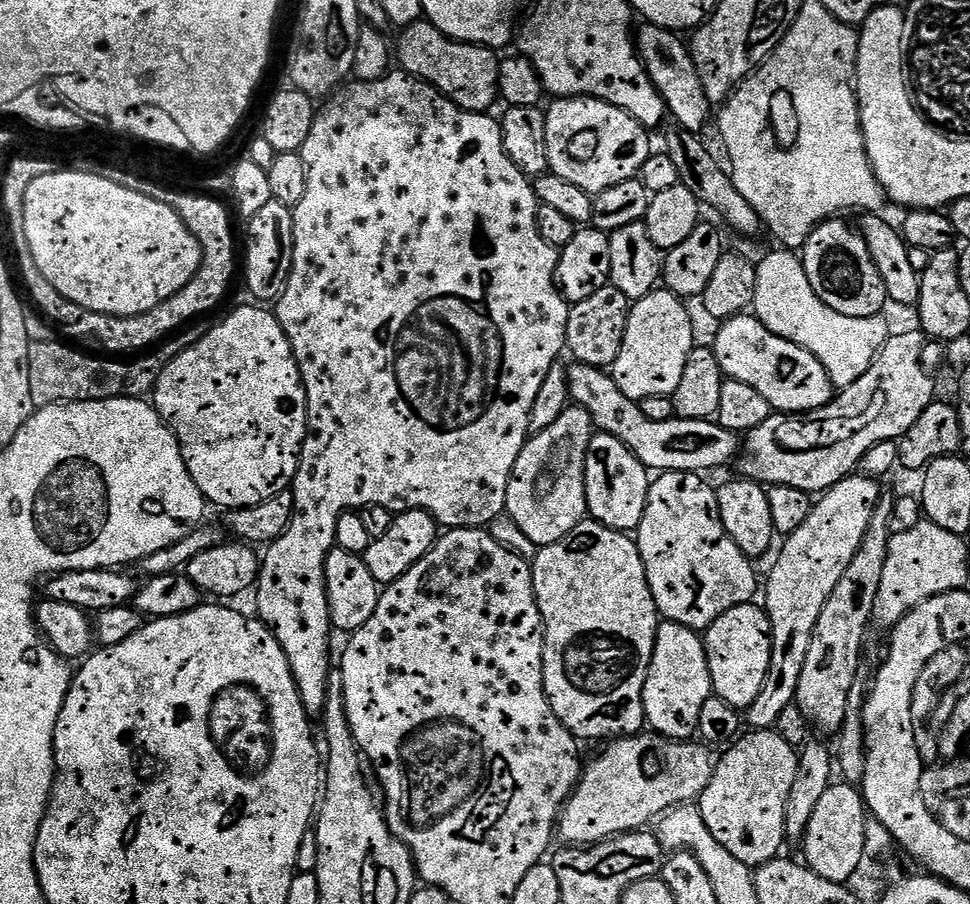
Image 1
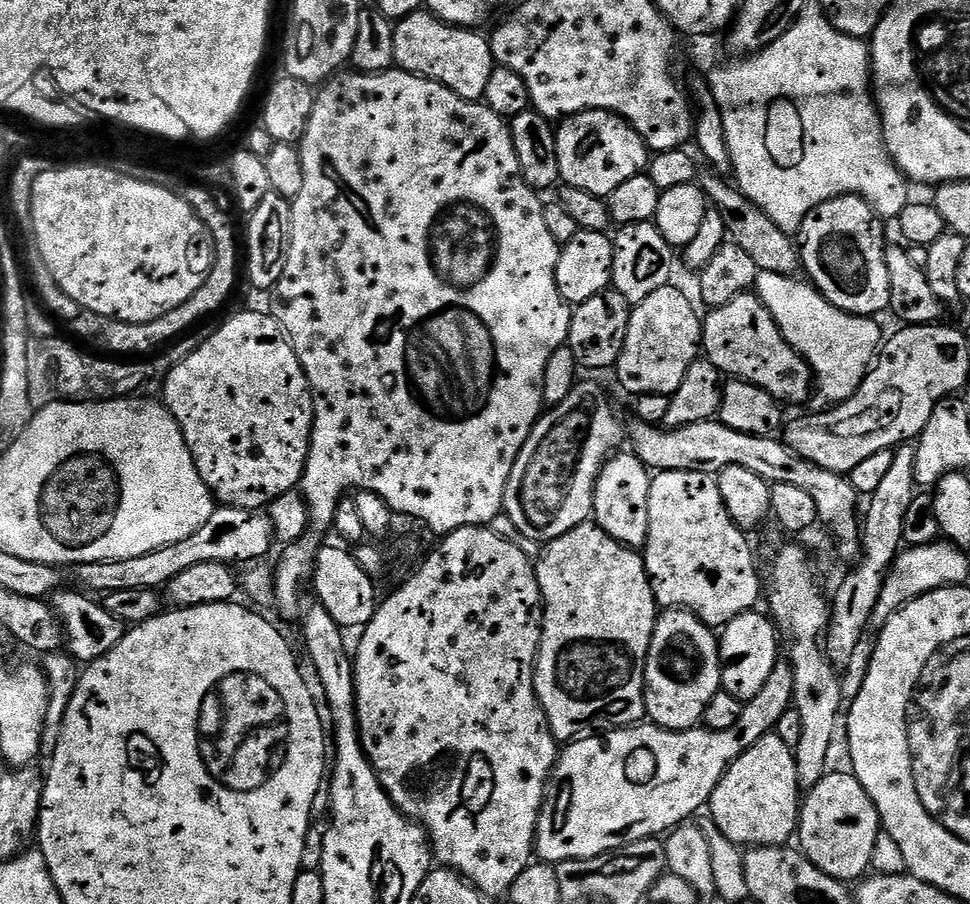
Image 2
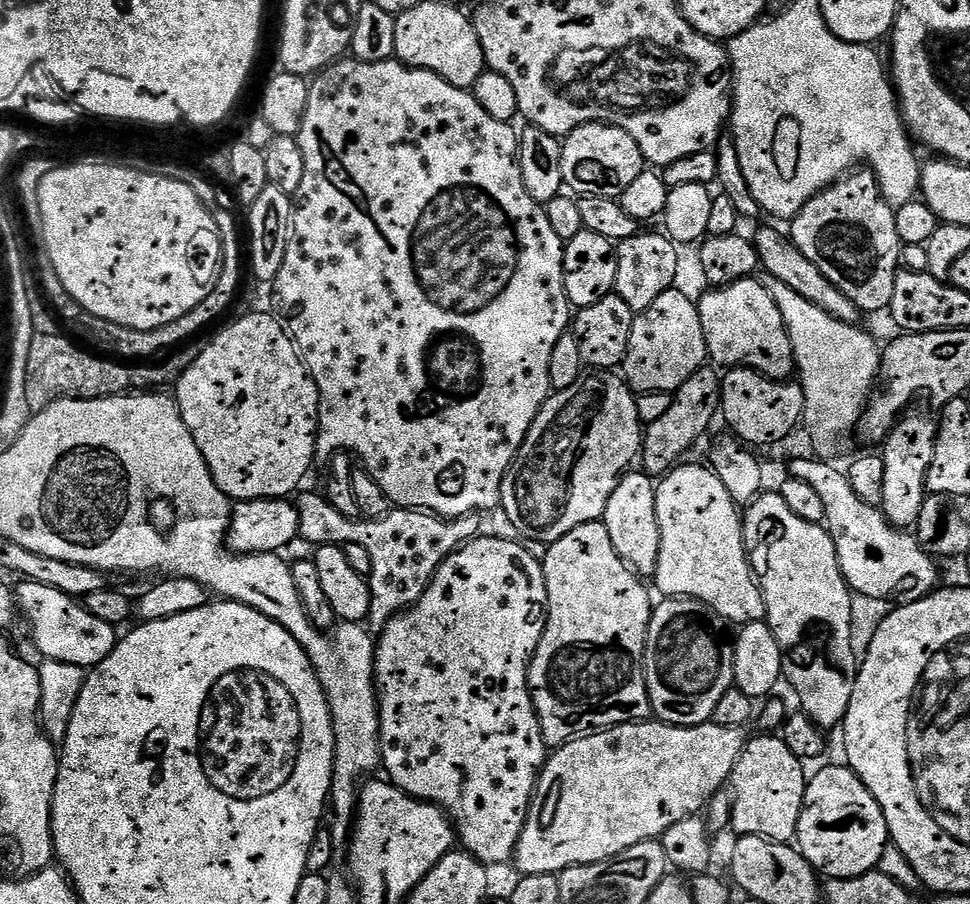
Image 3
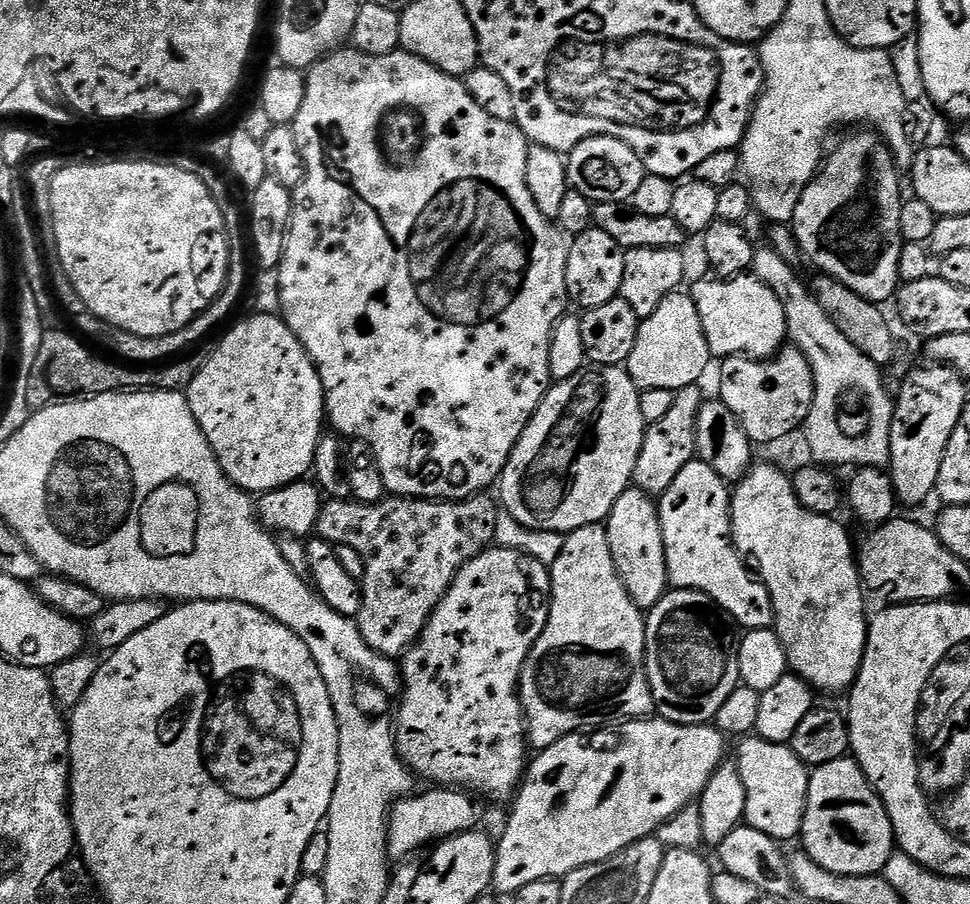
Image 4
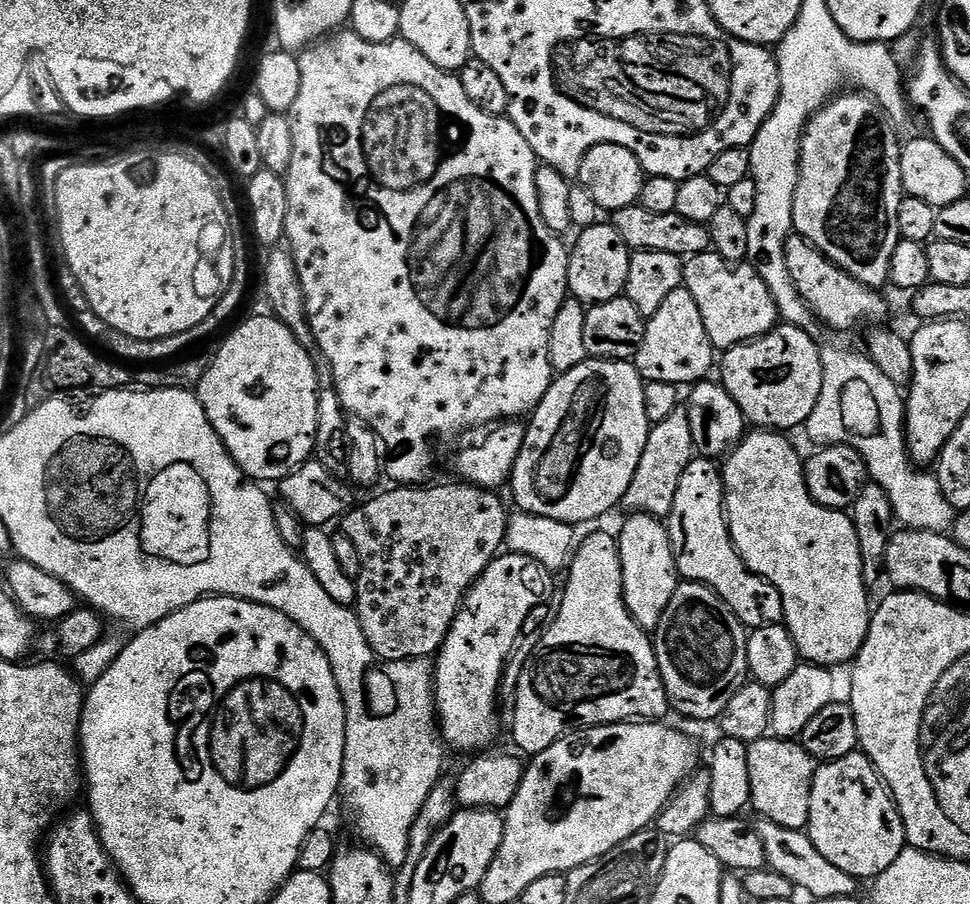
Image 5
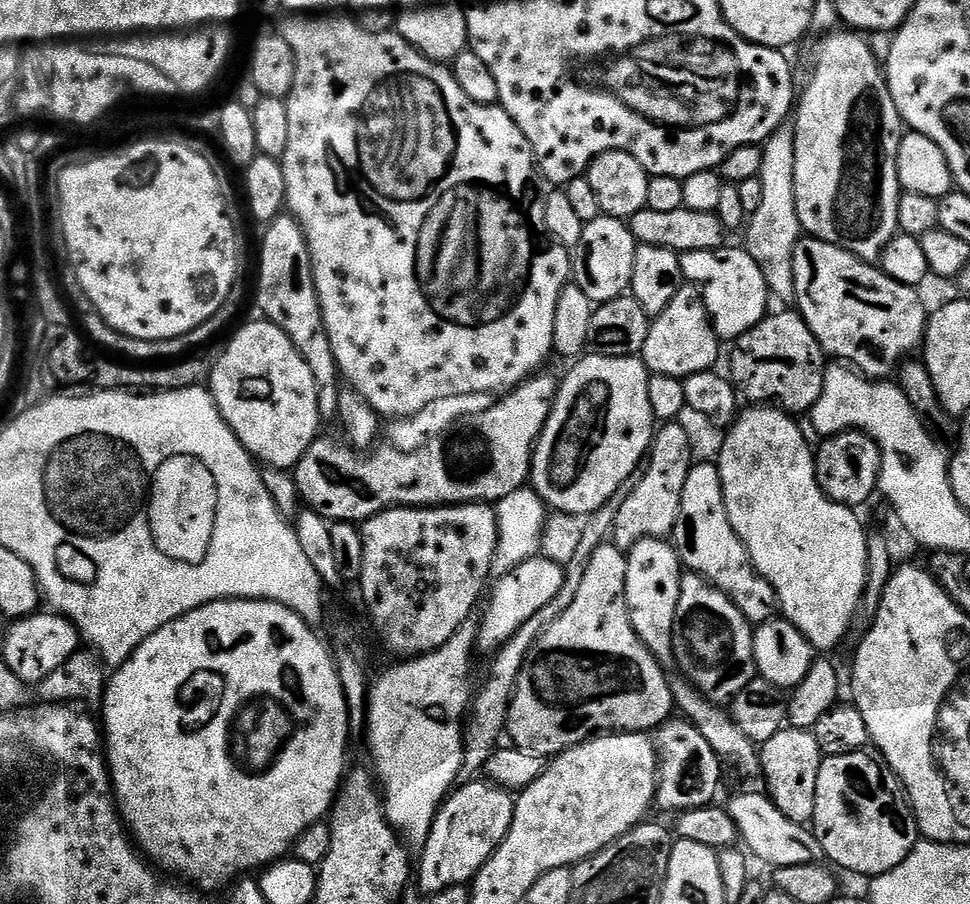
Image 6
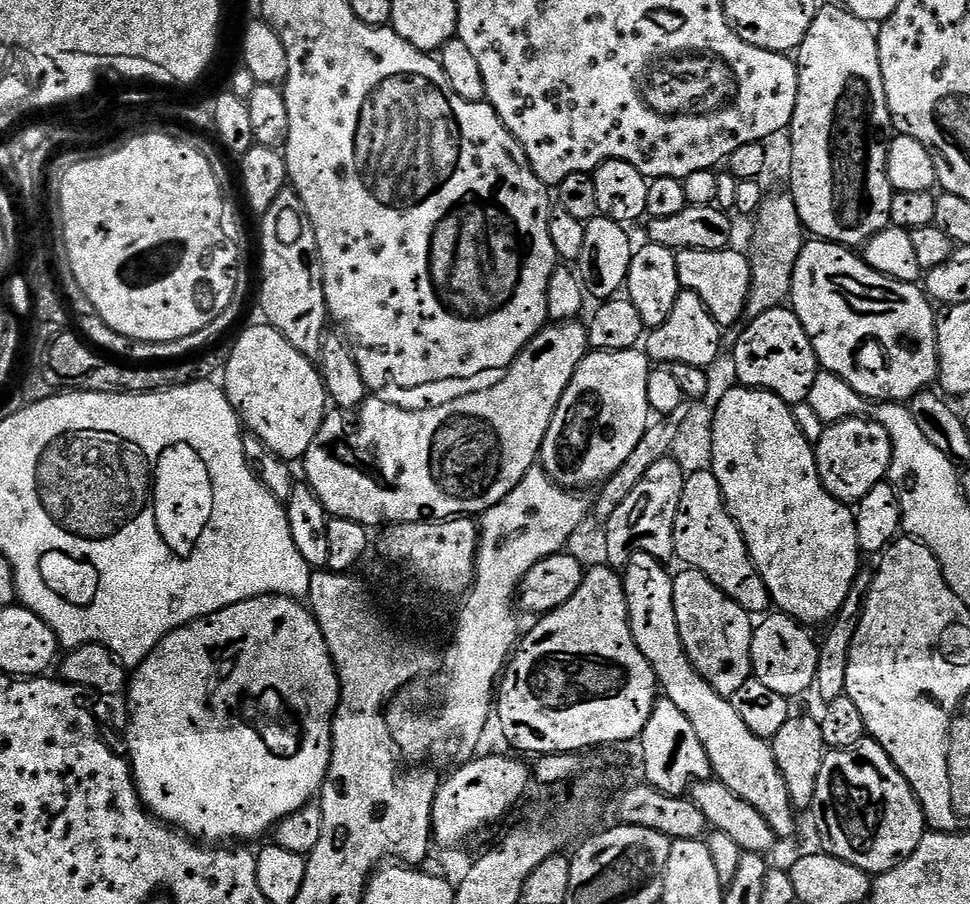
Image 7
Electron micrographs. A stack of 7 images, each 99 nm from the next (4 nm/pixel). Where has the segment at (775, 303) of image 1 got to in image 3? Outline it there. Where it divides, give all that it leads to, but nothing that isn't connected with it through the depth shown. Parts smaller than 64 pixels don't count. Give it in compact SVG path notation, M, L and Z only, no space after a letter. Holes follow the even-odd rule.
M764 274L759 281L763 288L770 290L774 302L778 302L778 310L782 310L786 322L798 376L800 372L798 383L804 389L802 424L805 429L808 427L808 436L816 451L813 453L820 458L832 458L840 443L857 431L860 417L870 403L880 371L881 349L876 349L875 338L863 332L863 327L847 324L826 314L826 310L818 310L818 306L806 302L802 294L794 294L794 290L778 282L778 278Z

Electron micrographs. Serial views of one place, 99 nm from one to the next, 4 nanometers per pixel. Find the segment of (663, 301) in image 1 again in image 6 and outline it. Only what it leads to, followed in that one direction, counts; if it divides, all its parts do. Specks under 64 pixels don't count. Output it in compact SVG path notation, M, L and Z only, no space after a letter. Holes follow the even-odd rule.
M685 282L680 285L678 294L674 294L670 306L666 306L666 310L662 310L662 314L655 316L649 323L642 359L651 375L685 381L699 372L715 369L720 347L722 341L712 328L700 289Z

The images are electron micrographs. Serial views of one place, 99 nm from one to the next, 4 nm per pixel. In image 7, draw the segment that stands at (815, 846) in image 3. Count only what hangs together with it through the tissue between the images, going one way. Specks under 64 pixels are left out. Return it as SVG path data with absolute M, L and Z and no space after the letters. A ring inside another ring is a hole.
M866 738L858 746L853 748L838 748L829 751L825 755L822 762L822 770L818 774L818 790L814 790L814 802L811 811L816 812L816 828L820 831L820 840L823 851L830 856L842 858L842 862L850 862L850 866L858 866L858 870L869 874L879 874L894 870L903 860L910 858L914 854L914 850L918 850L918 846L922 842L926 831L926 821L924 819L924 811L918 802L918 798L914 794L914 790L906 782L904 775L898 770L898 766L894 766L894 762L890 758L890 754L886 754L886 750L882 750L882 746L871 738Z

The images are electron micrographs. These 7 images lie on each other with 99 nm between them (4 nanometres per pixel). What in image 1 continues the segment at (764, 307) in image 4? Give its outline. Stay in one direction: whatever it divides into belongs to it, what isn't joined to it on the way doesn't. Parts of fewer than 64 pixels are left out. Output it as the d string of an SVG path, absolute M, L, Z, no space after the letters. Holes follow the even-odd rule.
M755 315L732 316L717 328L720 329L716 332L716 341L711 341L710 347L716 353L718 366L724 371L725 377L746 382L746 386L754 386L754 390L758 390L758 394L762 394L762 398L766 398L766 402L770 402L776 412L809 412L818 410L832 401L832 379L826 374L822 362L818 362L818 358L814 358L810 350L786 338L778 338L770 330L766 330L766 326L762 326L762 322L757 320Z

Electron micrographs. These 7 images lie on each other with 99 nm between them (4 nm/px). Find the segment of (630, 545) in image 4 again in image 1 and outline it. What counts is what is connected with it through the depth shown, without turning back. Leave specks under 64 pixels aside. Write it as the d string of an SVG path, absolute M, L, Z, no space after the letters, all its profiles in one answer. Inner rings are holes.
M597 431L586 450L586 502L588 516L616 532L635 533L648 501L649 469L609 432Z

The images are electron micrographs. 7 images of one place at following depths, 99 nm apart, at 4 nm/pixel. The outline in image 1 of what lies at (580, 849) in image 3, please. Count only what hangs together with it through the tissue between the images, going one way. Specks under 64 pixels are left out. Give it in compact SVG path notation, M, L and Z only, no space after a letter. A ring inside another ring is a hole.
M853 474L834 487L828 489L813 503L810 518L794 530L783 541L780 553L768 572L768 581L762 584L762 607L768 614L772 627L772 657L770 670L766 674L766 682L762 686L762 694L746 710L746 720L753 729L772 730L784 716L784 711L793 707L798 690L798 678L802 678L802 666L806 666L806 654L810 651L810 638L814 638L814 626L818 626L818 614L822 614L822 606L826 606L826 598L834 594L834 586L846 574L846 566L854 562L858 550L862 546L862 538L866 538L866 530L870 526L870 518L874 518L876 507L882 495L881 481L863 474ZM659 734L644 735L617 739L604 746L609 748L602 749L589 764L587 761L580 773L580 781L560 810L558 836L564 839L565 845L591 846L614 836L623 836L625 832L643 829L652 819L663 817L671 809L699 801L712 777L714 756L712 760L708 753L711 751L700 742L671 740Z

